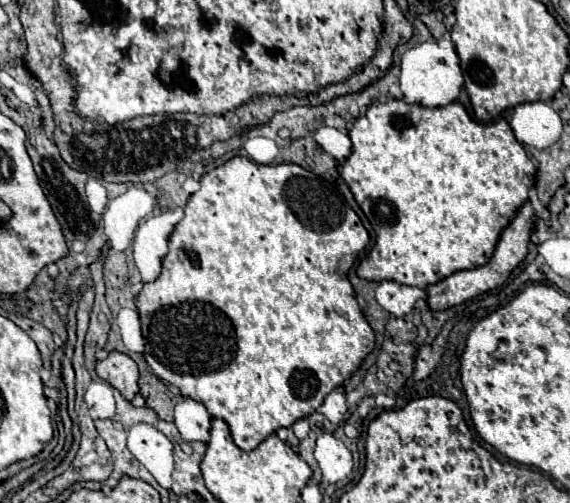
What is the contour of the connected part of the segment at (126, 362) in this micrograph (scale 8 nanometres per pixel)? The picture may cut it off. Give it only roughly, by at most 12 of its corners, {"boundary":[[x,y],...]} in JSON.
{"boundary":[[122,352],[96,364],[102,380],[126,400],[140,390],[138,366]]}

